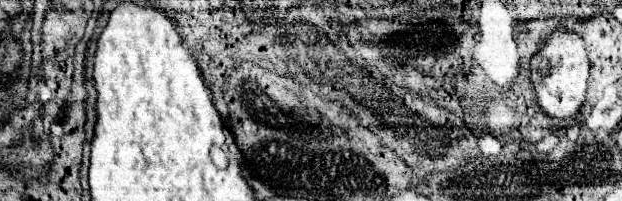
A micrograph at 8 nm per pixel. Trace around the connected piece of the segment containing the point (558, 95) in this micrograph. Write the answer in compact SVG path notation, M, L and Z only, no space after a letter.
M555 31L549 37L547 45L531 59L531 81L533 81L531 91L535 93L539 107L547 115L561 121L573 117L579 111L581 103L585 101L587 77L589 77L589 59L585 53L585 43L579 35L569 31Z

